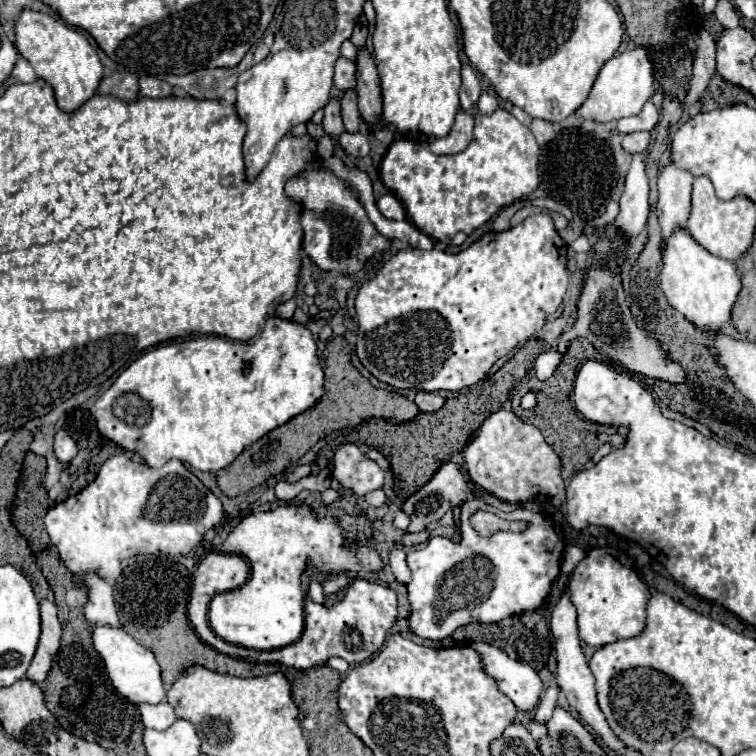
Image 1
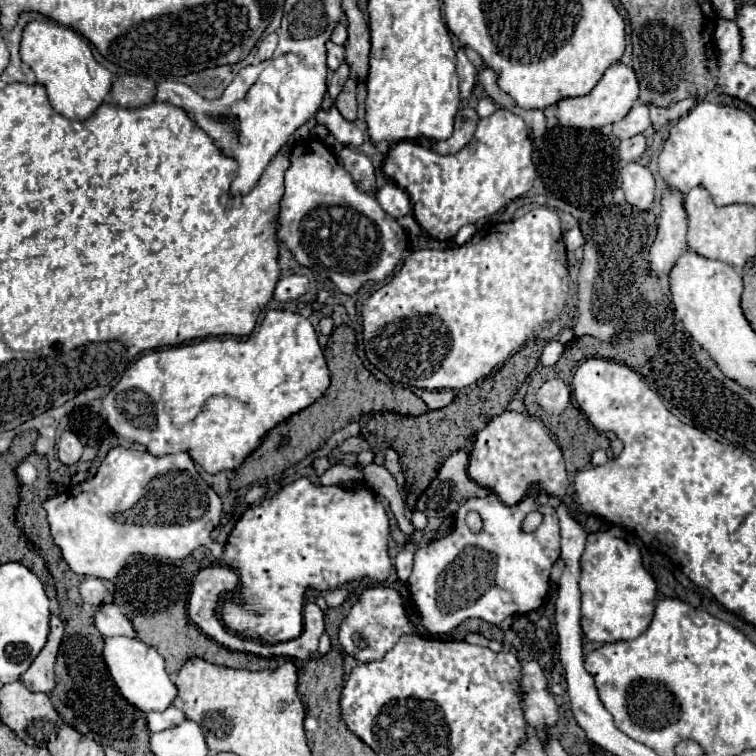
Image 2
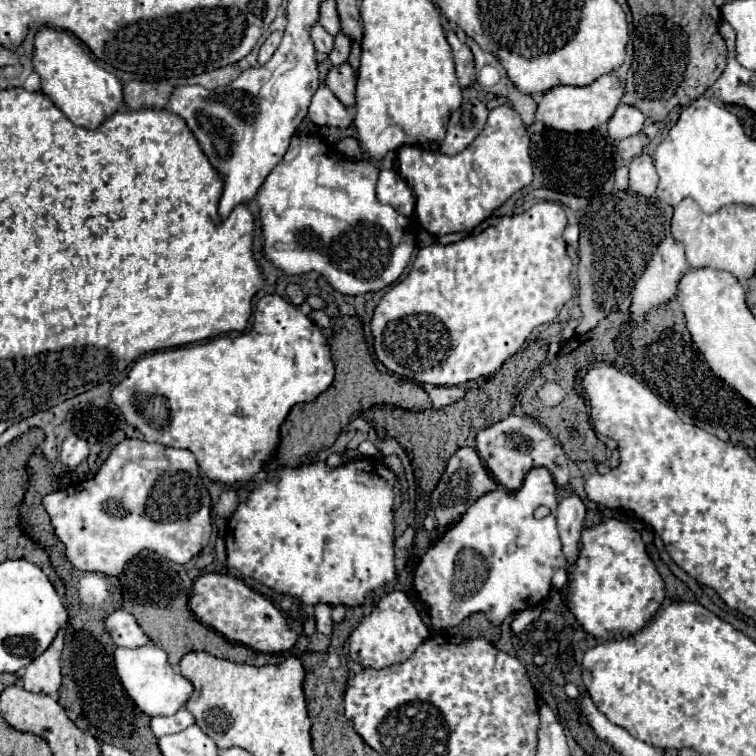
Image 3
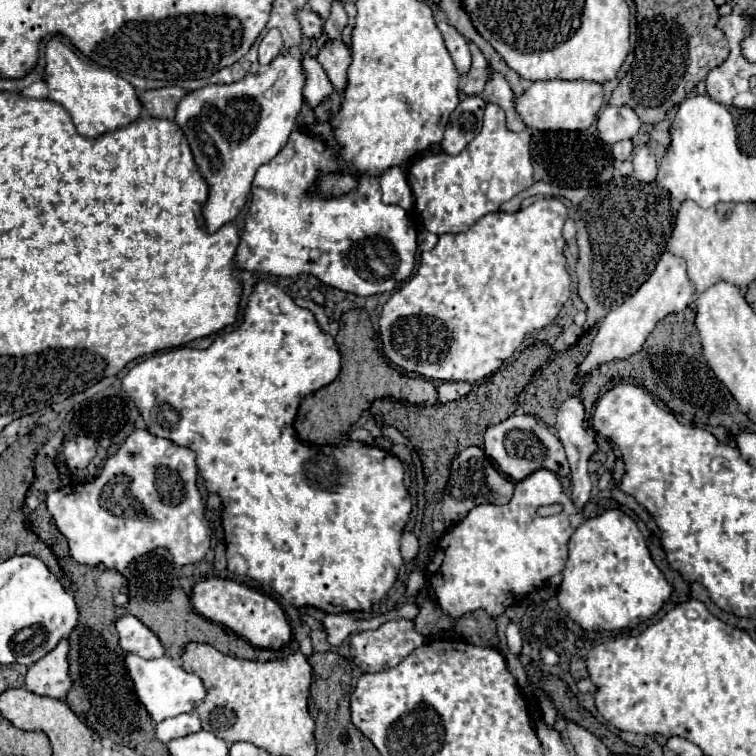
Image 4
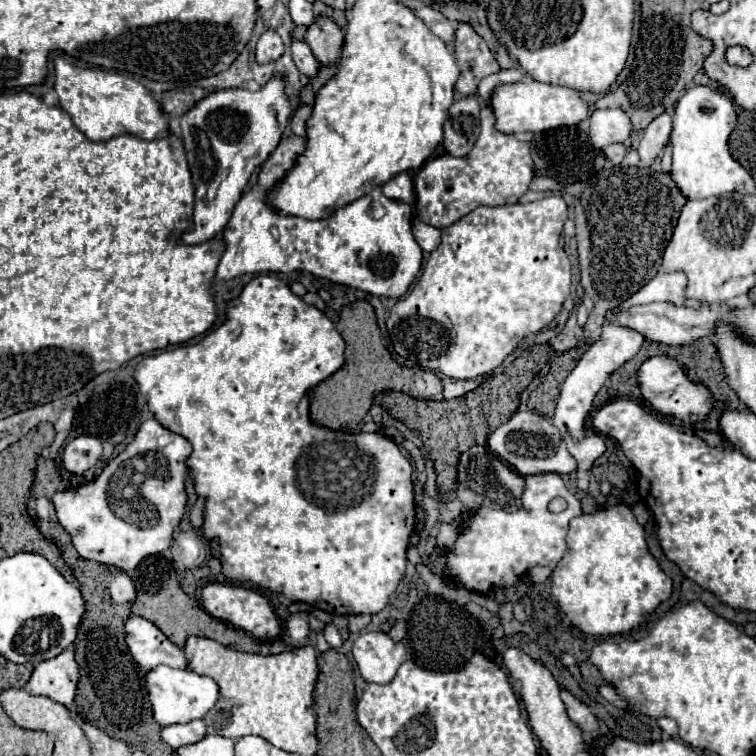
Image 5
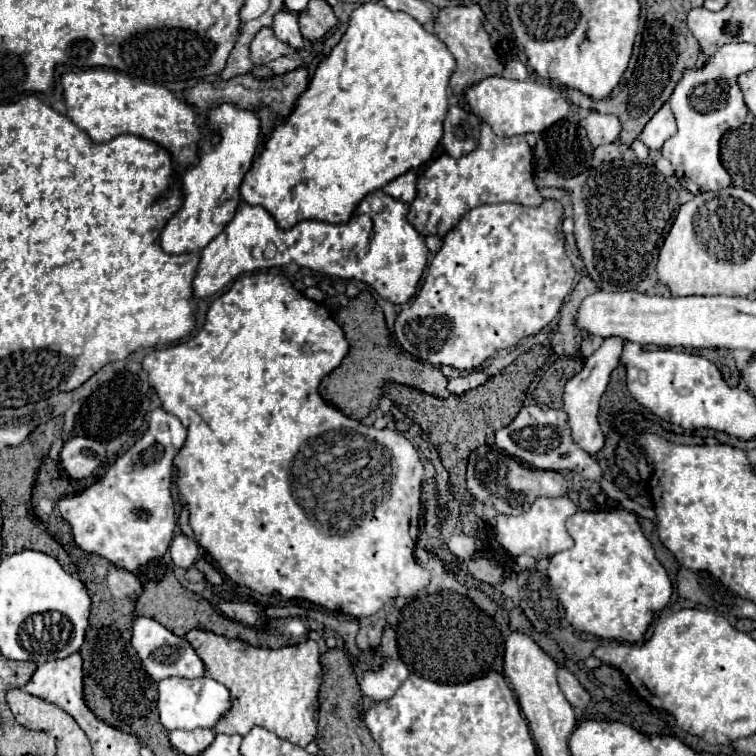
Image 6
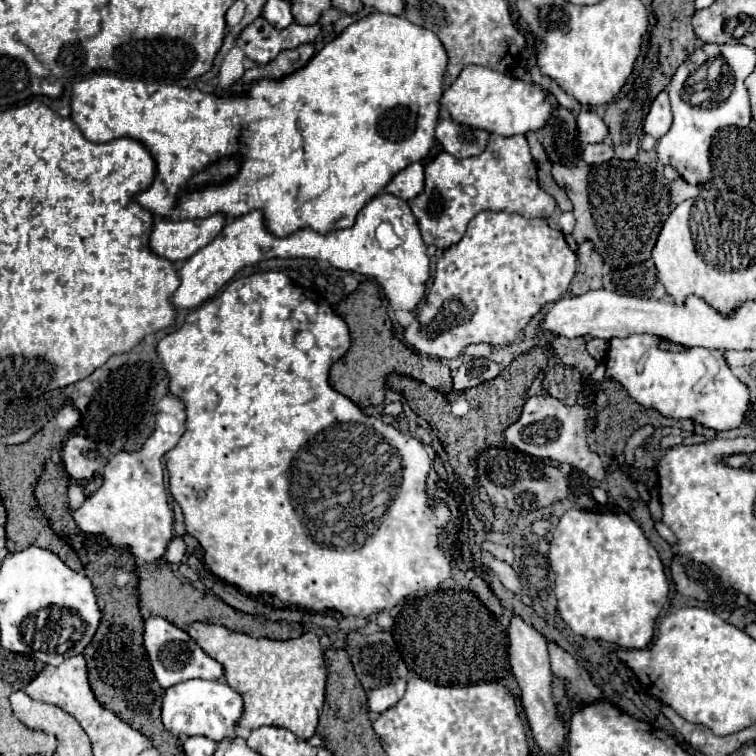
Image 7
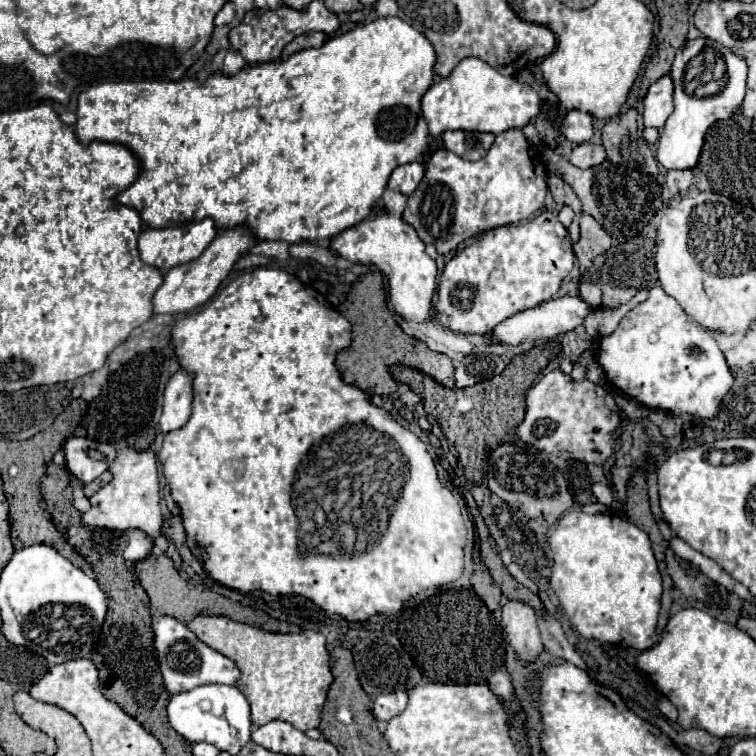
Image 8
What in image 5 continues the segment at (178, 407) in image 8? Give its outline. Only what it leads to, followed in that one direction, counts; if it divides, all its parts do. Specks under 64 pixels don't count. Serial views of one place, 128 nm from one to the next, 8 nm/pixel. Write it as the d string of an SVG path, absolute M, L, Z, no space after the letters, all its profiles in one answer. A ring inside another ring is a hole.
M150 418L140 426L124 452L120 452L94 482L56 492L52 502L58 522L70 532L76 552L86 560L130 572L142 558L170 548L180 520L186 514L186 462L190 454L192 446L186 438L162 428L154 418ZM148 484L156 484L156 488L150 490ZM114 528L120 536L116 548Z

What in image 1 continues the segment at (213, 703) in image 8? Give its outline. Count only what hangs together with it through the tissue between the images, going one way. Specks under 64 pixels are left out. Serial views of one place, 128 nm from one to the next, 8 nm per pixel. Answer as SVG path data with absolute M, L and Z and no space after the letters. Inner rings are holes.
M94 626L92 640L94 640L94 650L102 656L104 664L106 664L106 670L108 670L108 676L110 676L114 688L124 698L128 698L134 704L140 704L140 702L158 704L166 698L162 680L160 680L160 666L148 648L138 644L122 628L114 628L114 626Z

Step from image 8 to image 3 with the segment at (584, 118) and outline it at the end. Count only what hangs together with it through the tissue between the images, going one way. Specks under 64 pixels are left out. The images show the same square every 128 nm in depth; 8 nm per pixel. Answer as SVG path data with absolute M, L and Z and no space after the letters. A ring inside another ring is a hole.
M620 104L618 110L614 112L612 120L608 122L608 136L612 140L624 140L628 136L640 134L644 128L644 120L646 120L646 116L640 110L636 110L634 106L628 106L628 104Z

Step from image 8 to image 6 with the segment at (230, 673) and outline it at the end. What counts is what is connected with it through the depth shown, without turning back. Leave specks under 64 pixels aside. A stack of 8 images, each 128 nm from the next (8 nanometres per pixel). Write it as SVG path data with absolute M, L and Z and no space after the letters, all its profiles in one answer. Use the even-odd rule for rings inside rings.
M138 616L134 620L132 626L132 648L136 650L138 658L142 660L144 670L152 676L152 680L162 680L168 676L184 676L184 678L200 678L198 674L204 674L204 664L202 660L196 656L194 648L180 636L172 634L170 630L166 630L160 622L156 622L154 618L146 618L146 616Z

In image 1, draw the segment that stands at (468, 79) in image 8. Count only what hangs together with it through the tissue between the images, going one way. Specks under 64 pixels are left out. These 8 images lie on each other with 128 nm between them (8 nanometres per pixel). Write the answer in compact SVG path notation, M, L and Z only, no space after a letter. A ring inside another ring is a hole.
M634 46L626 52L616 52L600 70L588 100L576 110L576 116L594 120L594 122L610 122L620 120L624 116L638 114L644 102L656 92L656 70L650 60L650 52L646 46Z

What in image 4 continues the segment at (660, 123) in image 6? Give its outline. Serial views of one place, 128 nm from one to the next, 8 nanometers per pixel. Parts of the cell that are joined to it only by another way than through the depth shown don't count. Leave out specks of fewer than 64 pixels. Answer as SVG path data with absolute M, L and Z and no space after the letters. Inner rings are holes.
M646 146L638 148L632 162L634 162L634 178L638 182L654 182L656 180L656 158Z

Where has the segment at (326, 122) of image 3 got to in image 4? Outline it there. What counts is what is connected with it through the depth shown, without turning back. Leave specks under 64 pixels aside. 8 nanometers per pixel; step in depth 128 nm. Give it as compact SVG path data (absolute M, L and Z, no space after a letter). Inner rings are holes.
M306 56L304 58L304 70L306 70L306 86L304 86L304 98L308 102L308 106L314 110L316 106L320 106L324 100L328 100L334 92L326 72L322 70L322 66L318 64L318 60Z

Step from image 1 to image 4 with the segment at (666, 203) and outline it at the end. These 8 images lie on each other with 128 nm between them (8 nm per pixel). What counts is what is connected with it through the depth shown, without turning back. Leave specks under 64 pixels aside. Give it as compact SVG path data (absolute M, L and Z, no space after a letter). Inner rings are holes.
M664 252L658 266L650 274L650 278L636 290L636 294L630 296L626 302L622 302L616 310L612 310L602 320L602 326L600 326L596 338L592 340L590 354L580 364L580 370L582 370L580 374L590 372L590 370L594 370L596 366L600 366L604 362L612 362L612 360L618 360L618 358L628 358L634 352L638 352L642 348L646 336L654 330L656 322L660 322L670 312L680 312L686 306L690 306L694 302L694 292L696 292L696 288L692 286L690 278L686 274L684 258L680 258L672 252Z

